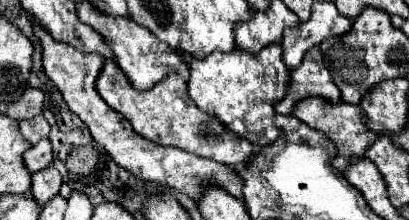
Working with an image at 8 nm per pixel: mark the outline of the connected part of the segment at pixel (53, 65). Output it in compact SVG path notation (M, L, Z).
M28 16L28 18L32 22L32 30L34 30L36 38L42 42L42 64L44 64L46 76L56 84L56 88L60 90L70 112L76 114L88 126L94 142L98 146L102 146L114 158L114 162L118 166L126 168L130 174L134 174L140 180L174 186L180 192L188 194L192 200L198 200L204 184L212 184L212 182L220 184L222 188L226 188L226 192L234 194L236 198L242 198L242 180L236 176L236 172L230 166L194 156L190 152L182 152L182 150L172 148L172 146L160 146L160 144L154 144L154 142L142 138L140 134L136 134L132 130L130 122L120 112L112 110L100 98L94 82L102 70L104 56L86 54L86 52L76 50L74 46L68 46L64 42L56 42L54 38L50 38L50 34L32 16Z

